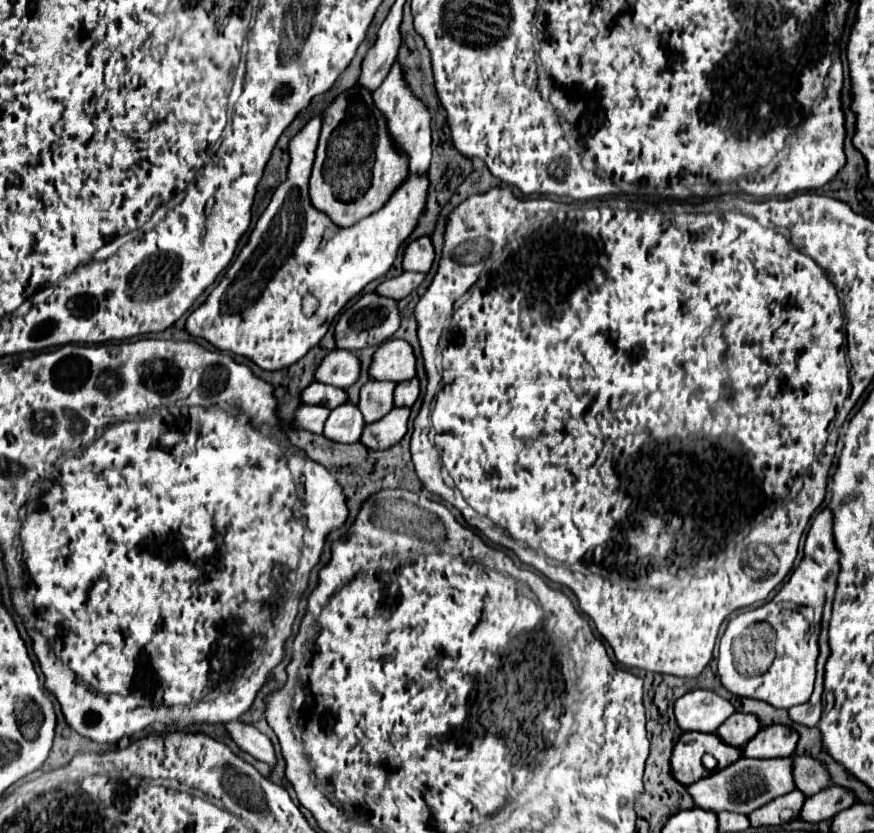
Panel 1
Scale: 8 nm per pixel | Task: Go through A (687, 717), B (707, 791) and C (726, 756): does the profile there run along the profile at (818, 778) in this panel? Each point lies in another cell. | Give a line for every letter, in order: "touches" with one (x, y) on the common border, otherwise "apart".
A: apart
B: touches (792, 774)
C: apart

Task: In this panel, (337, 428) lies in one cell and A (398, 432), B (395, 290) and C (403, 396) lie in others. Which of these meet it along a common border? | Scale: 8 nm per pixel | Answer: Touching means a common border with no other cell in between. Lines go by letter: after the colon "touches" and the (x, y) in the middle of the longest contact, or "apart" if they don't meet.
A: touches (361, 433)
B: apart
C: apart

